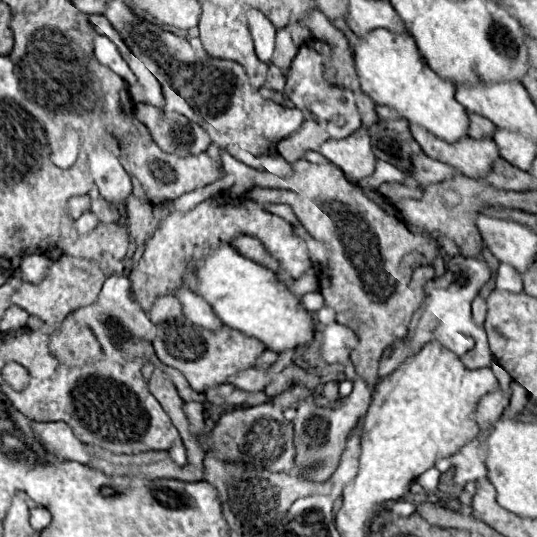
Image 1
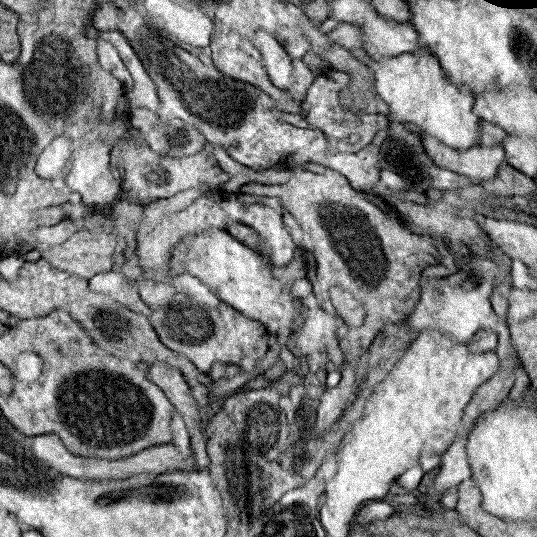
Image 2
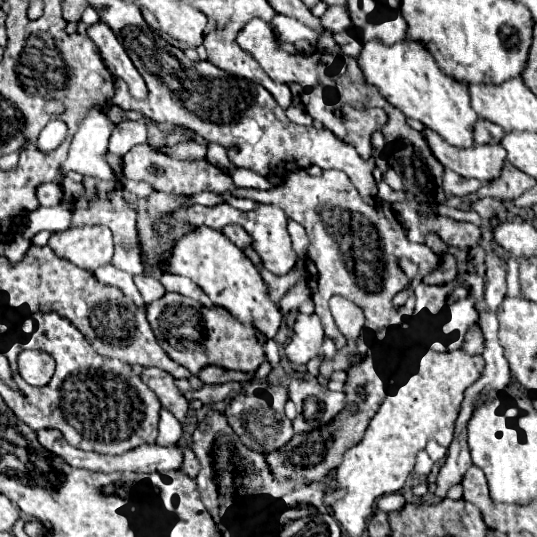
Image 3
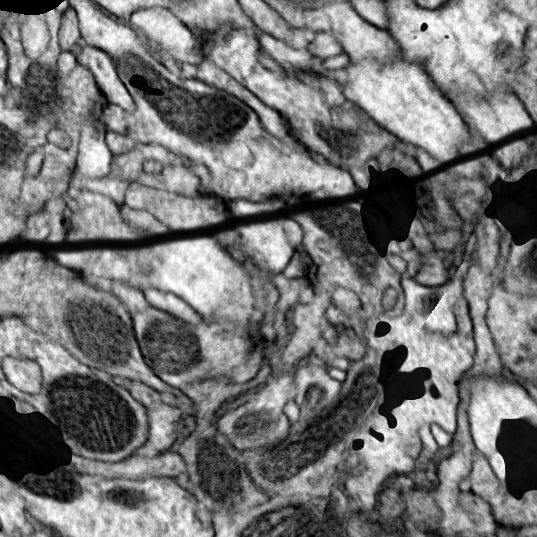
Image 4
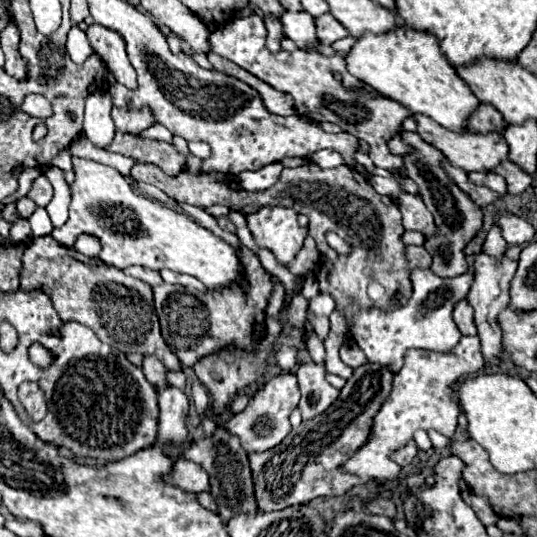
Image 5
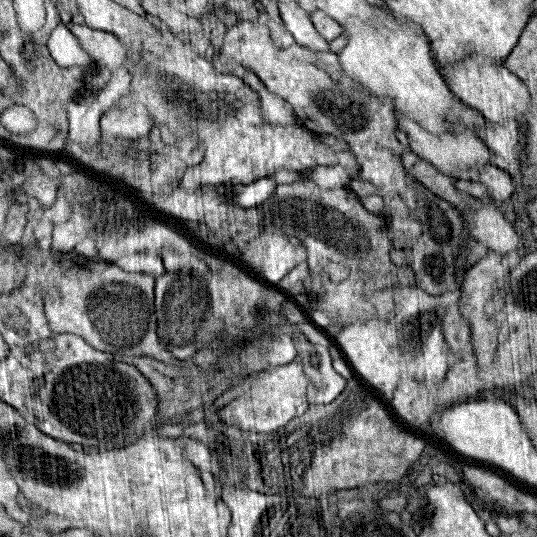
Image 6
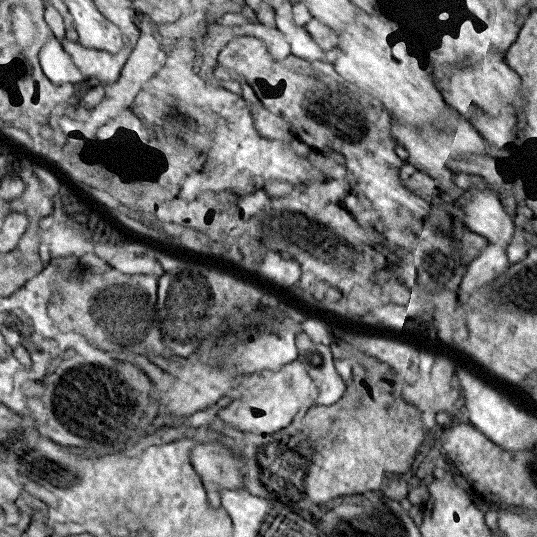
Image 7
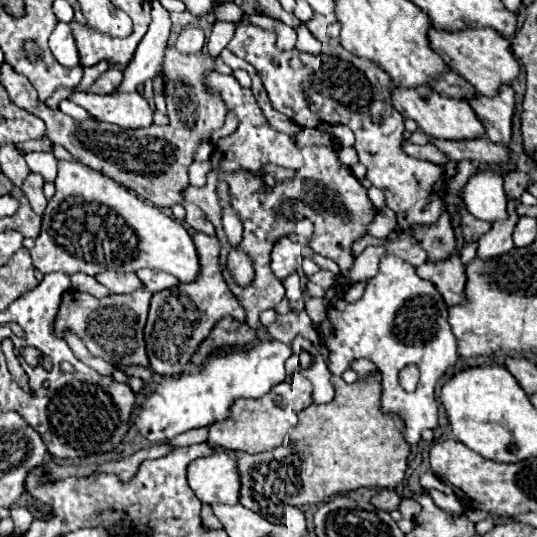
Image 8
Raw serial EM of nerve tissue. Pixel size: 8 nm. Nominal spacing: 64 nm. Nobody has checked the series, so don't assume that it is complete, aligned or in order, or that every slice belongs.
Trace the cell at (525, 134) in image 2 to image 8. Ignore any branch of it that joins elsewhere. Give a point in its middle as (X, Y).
(484, 56)

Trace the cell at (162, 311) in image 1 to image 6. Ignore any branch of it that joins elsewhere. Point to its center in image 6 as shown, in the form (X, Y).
(151, 263)

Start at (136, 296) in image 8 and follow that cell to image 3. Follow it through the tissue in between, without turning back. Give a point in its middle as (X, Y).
(44, 283)

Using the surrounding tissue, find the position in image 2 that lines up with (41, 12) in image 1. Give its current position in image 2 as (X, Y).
(50, 18)

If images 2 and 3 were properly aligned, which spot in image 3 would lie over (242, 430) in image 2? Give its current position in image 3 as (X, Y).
(235, 433)

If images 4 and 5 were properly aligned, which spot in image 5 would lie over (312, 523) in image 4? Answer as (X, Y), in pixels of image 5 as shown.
(312, 522)

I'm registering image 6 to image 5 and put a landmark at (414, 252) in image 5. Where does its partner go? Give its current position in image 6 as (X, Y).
(406, 271)

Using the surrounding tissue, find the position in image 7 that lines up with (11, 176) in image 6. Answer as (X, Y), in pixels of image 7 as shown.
(8, 184)

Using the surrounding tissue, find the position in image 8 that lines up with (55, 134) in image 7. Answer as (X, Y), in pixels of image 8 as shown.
(66, 118)

